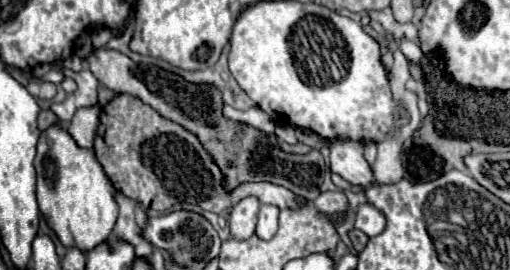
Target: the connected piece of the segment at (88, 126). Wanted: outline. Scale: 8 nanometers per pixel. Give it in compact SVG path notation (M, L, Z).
M100 105L80 107L72 117L68 131L72 133L72 137L80 147L92 147L98 123L100 123Z

